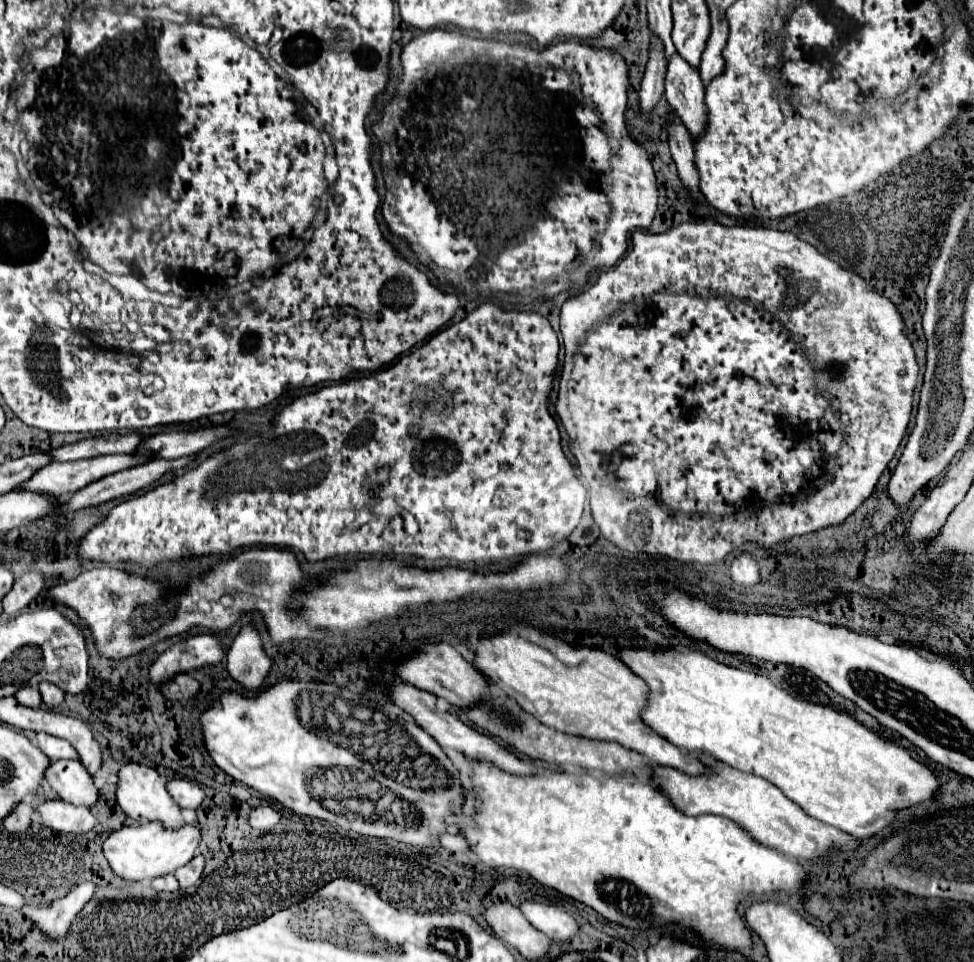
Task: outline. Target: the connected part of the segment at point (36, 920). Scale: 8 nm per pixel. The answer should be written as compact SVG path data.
M86 881L86 883L80 883L66 897L56 899L52 905L48 905L44 909L26 905L22 909L22 913L42 931L42 935L48 941L60 943L68 937L72 921L82 911L82 907L92 899L92 895L94 895L94 885L90 881Z

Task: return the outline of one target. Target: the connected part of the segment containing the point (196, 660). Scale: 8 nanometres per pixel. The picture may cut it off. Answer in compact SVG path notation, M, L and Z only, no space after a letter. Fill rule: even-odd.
M204 633L204 635L188 635L174 643L168 651L164 651L150 667L150 681L152 683L164 683L170 679L170 675L200 669L204 665L216 665L224 659L226 649L232 643L232 633L216 635L216 633Z

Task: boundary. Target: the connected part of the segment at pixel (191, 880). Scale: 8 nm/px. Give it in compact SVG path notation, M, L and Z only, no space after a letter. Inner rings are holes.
M198 853L190 863L186 863L184 867L180 867L174 875L176 875L176 879L180 881L180 887L186 889L186 887L194 885L194 883L200 879L202 869L204 869L204 857Z

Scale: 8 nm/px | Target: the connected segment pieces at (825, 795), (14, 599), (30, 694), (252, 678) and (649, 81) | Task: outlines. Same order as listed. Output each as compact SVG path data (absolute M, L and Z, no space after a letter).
M624 647L616 651L616 657L648 685L646 705L642 707L640 715L652 731L680 749L690 753L704 751L738 771L770 779L770 783L774 783L788 799L800 805L804 813L858 839L868 839L882 833L896 817L896 811L930 801L940 787L940 779L936 779L922 763L914 761L906 749L878 737L846 713L838 713L830 707L814 705L788 695L768 677L732 669L700 651L682 653L672 647Z
M26 573L20 579L16 579L12 591L4 597L4 611L10 615L16 615L20 609L28 607L32 599L40 595L44 589L44 575L42 573Z
M22 687L20 691L16 691L14 697L16 697L22 705L26 705L26 707L40 707L40 705L42 705L40 691L34 689L34 687Z
M244 625L226 655L230 675L248 689L258 689L270 669L272 661L262 647L262 637L252 625Z
M652 37L652 41L650 41L650 61L648 61L644 81L642 81L642 89L640 89L642 113L652 111L652 107L662 97L664 77L666 77L666 59L664 59L662 43L658 43L658 39Z

